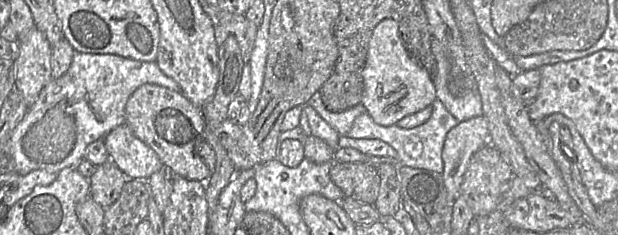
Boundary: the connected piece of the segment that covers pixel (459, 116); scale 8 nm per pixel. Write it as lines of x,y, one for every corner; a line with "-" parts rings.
434,37
431,42
432,52
437,63
437,72
433,76
437,99
440,100
449,113
459,122
483,115
481,96
476,87
463,97
456,97
447,88
447,76
450,70
450,60
442,44

